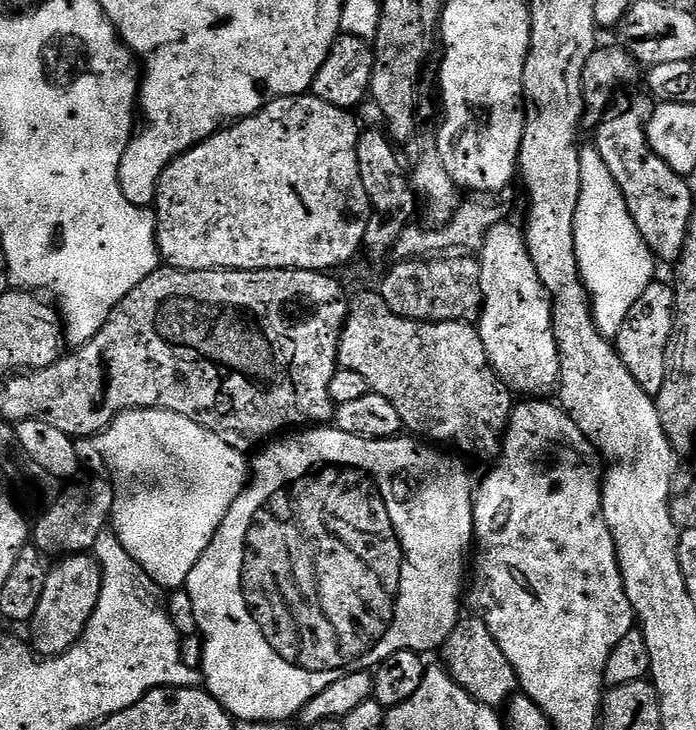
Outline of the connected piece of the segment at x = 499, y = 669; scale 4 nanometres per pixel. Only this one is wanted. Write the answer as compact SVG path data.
M477 616L461 617L457 621L450 638L440 649L444 666L448 674L460 688L466 689L470 695L488 707L503 707L509 697L519 689L517 675L513 666L506 659L506 654L498 647L489 627Z

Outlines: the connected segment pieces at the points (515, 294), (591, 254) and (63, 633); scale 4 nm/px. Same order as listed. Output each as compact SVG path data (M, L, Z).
M501 220L490 228L478 253L481 311L476 325L487 360L503 385L526 398L547 397L559 385L560 351L552 331L552 304L530 258L523 231Z
M594 146L580 148L580 197L574 214L573 232L580 281L592 301L592 319L603 336L615 338L622 330L622 322L626 322L626 314L630 314L630 306L634 306L634 302L642 298L642 290L654 282L655 276L652 275L656 272L658 261L638 234L638 226L634 226L634 220L630 218L624 196L616 188L612 175L606 170Z
M73 553L59 560L49 567L41 601L28 622L31 647L44 658L60 656L77 641L101 596L102 569L93 555Z

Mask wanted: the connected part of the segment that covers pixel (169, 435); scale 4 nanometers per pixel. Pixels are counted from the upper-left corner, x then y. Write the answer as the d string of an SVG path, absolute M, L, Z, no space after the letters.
M132 408L120 413L95 444L108 467L107 475L114 493L111 531L160 589L183 589L190 570L194 570L198 558L202 558L206 546L210 546L218 526L222 526L222 513L234 506L250 479L250 464L246 456L244 460L245 453L230 446L225 437L208 432L190 422L190 418L182 418L182 414L168 412L165 408Z

